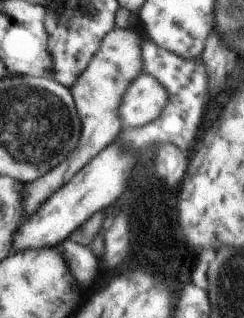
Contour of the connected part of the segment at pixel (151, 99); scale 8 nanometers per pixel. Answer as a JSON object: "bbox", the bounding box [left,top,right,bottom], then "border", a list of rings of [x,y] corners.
{"bbox":[120,73,169,129],"border":[[[142,73],[124,92],[120,120],[124,129],[135,129],[154,122],[169,103],[168,90],[150,74]]]}

